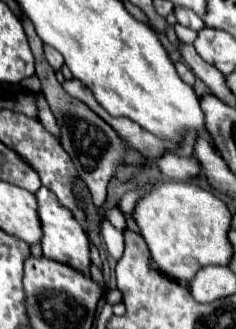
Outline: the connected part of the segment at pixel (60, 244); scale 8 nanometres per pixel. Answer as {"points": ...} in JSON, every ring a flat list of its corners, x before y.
{"points":[[40,187,34,197,38,203,38,217,40,217,40,225,42,225,42,237,40,237,42,255,48,259,66,263,66,265,90,275,90,249,88,249,86,233,80,227,80,223,74,221,74,217,68,213,68,209,64,205,60,205,58,199,54,197,54,193,50,193,46,187]]}

